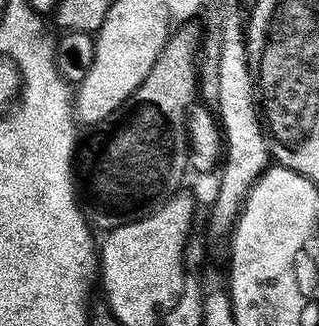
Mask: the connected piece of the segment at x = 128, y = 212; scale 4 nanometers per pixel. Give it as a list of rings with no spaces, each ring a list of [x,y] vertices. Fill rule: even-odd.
[[[182,22],[155,61],[143,85],[115,113],[111,113],[89,136],[84,136],[75,155],[75,175],[79,180],[79,202],[86,220],[94,228],[112,229],[134,223],[160,207],[178,190],[181,174],[189,162],[189,137],[186,132],[187,112],[197,99],[197,46],[201,31],[196,22]]]

